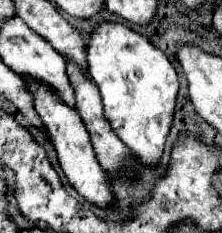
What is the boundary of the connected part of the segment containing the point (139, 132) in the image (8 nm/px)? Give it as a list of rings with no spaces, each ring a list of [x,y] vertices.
[[[105,22],[89,36],[87,62],[113,130],[143,166],[157,168],[173,124],[179,92],[173,64],[145,36],[119,22]]]

